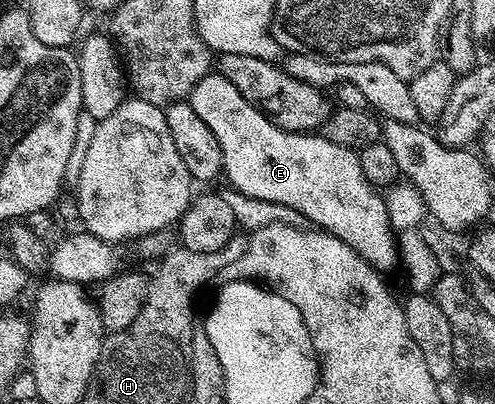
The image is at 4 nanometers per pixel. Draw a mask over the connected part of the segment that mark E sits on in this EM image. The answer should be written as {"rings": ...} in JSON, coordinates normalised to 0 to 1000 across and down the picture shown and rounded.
{"rings":[[[436,178],[410,188],[410,198],[402,198],[402,208],[394,208],[394,218],[382,230],[378,250],[394,287],[402,287],[402,297],[410,297],[410,307],[418,307],[426,327],[434,327],[434,347],[442,347],[451,441],[473,460],[469,468],[477,478],[596,515],[620,535],[634,562],[693,594],[693,604],[707,609],[735,649],[764,673],[780,673],[794,656],[804,656],[804,592],[786,550],[778,498],[735,443],[723,374],[669,356],[669,347],[640,327],[566,322],[531,275],[519,272],[505,252],[491,248],[491,238],[483,238],[483,218],[475,218],[467,198]]]}

